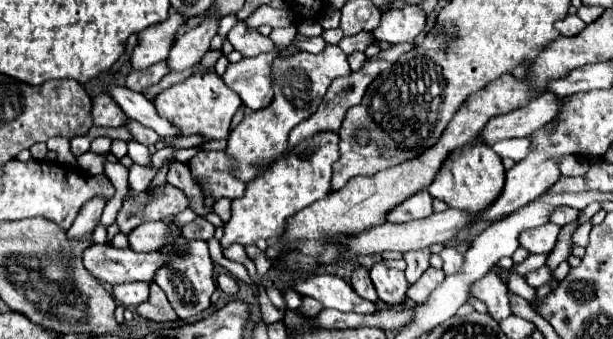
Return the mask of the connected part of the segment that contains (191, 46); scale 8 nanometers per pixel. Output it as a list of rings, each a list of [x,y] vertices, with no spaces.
[[[206,19],[196,29],[184,33],[170,49],[166,65],[170,73],[182,73],[200,63],[210,49],[210,41],[218,31],[218,19]]]

